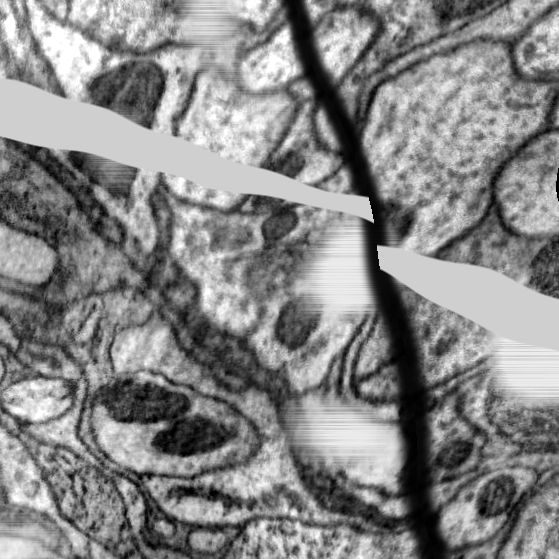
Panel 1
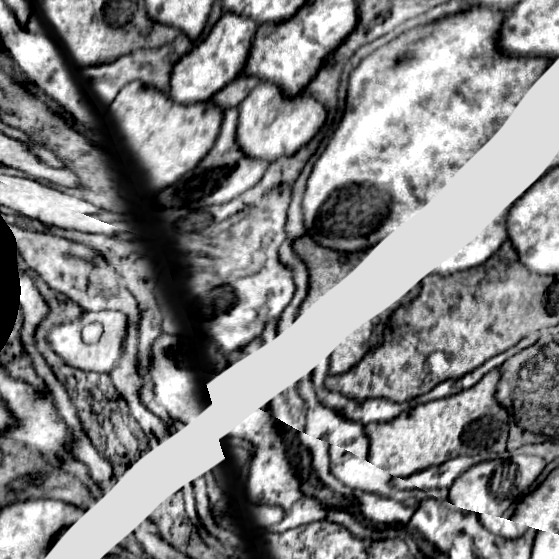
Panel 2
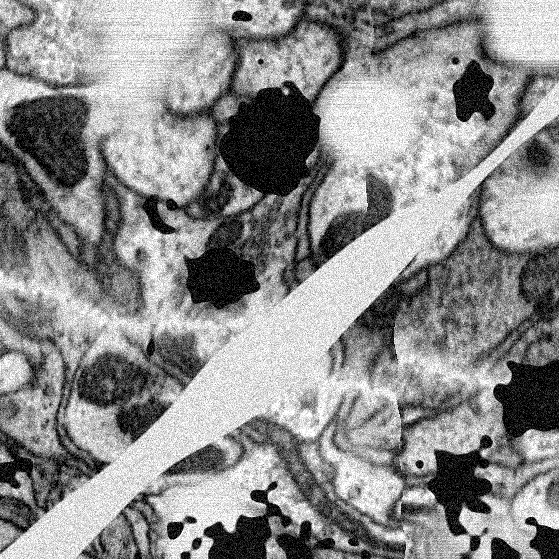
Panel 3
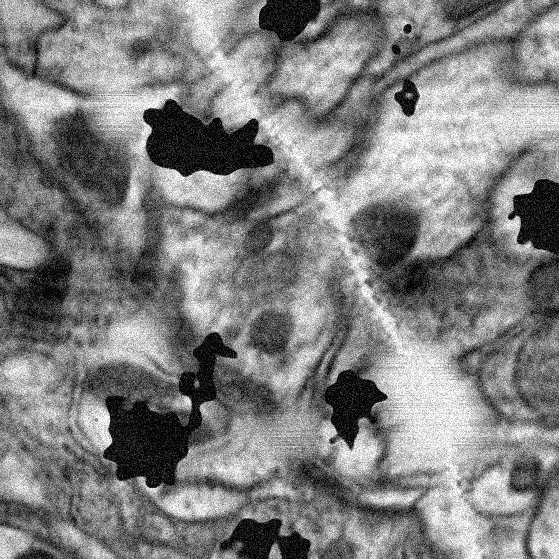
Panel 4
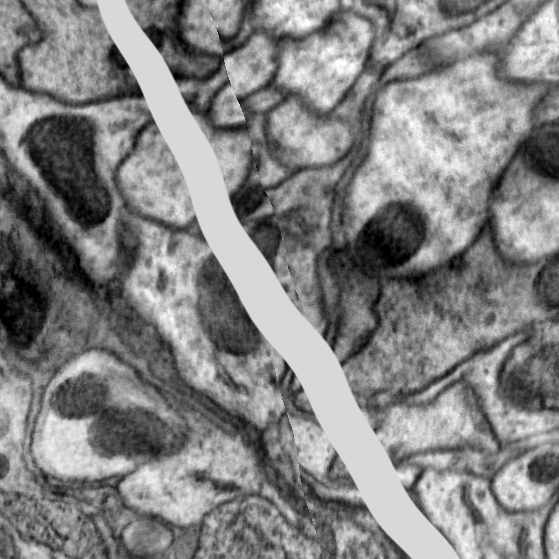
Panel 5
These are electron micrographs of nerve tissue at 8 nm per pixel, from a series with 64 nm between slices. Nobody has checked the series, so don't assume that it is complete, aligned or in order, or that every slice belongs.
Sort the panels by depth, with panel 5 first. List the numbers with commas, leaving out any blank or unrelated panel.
5, 3, 4, 1, 2

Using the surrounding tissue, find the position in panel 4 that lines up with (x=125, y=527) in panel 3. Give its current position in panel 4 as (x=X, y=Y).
(x=107, y=500)

